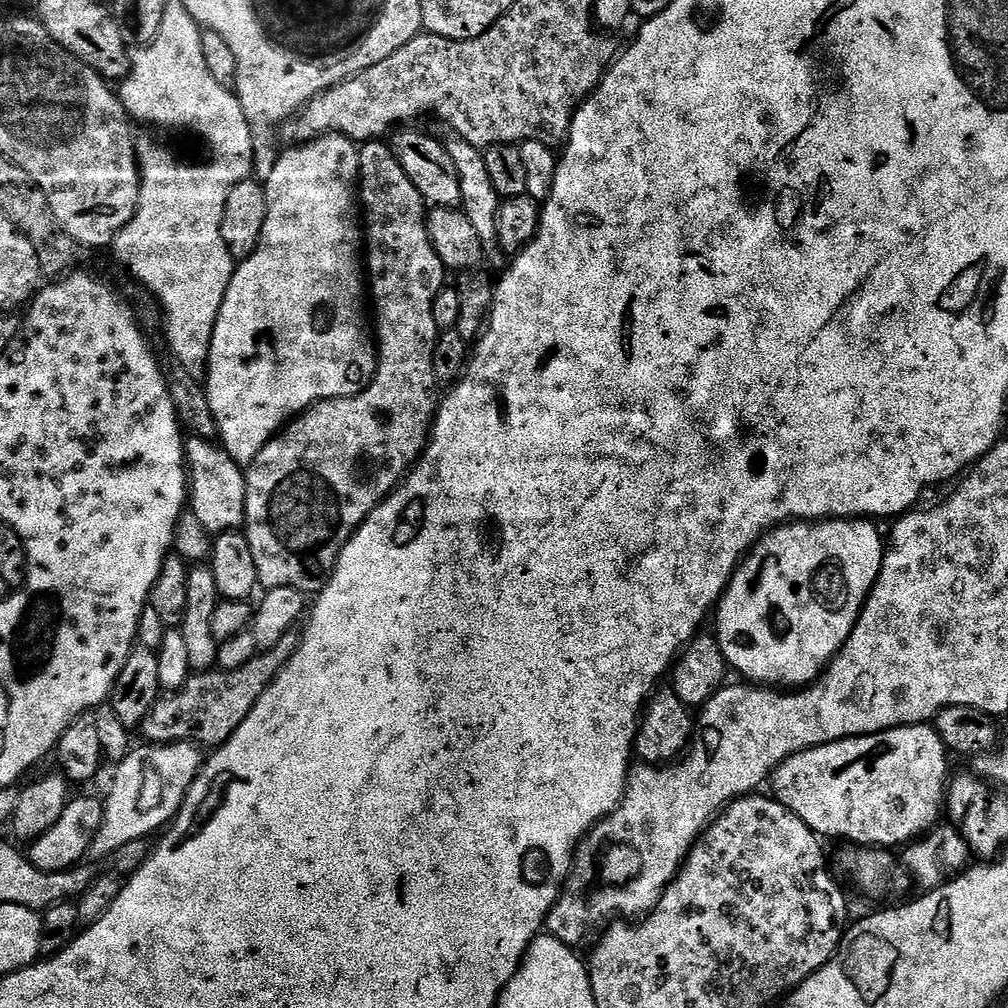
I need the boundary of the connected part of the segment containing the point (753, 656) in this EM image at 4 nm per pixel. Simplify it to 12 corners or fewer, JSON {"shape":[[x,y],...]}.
{"shape":[[868,518],[789,522],[714,609],[733,673],[813,684],[882,570]]}

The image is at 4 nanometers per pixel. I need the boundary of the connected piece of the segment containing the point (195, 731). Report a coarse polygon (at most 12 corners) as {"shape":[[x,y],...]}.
{"shape":[[291,630],[238,670],[161,695],[148,744],[228,743],[294,654]]}

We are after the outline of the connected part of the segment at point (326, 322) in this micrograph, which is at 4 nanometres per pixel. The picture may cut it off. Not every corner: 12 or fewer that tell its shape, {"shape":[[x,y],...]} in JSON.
{"shape":[[281,151],[206,389],[241,466],[376,373],[360,153]]}

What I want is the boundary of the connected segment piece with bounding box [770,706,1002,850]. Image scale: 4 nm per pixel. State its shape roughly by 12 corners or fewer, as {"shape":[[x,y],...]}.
{"shape":[[970,706],[786,757],[770,792],[821,838],[896,850],[941,823]]}

